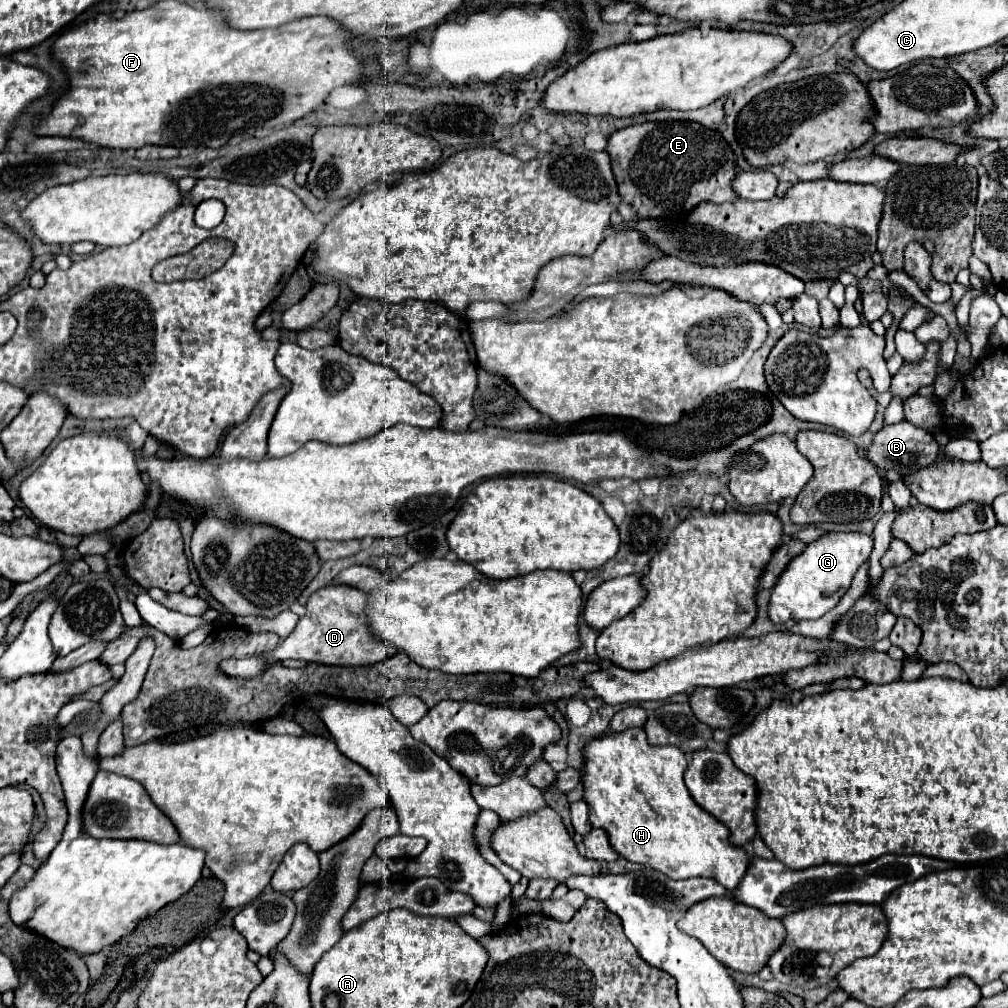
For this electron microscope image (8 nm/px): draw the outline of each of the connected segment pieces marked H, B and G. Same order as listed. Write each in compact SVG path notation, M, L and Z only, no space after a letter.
M626 729L622 733L606 733L592 739L584 749L584 799L590 803L590 823L608 831L614 851L632 861L652 865L654 871L670 879L708 877L722 883L732 893L746 875L752 857L742 847L730 843L730 829L716 817L706 813L688 793L684 785L684 771L688 759L676 747L654 747L646 741L644 729Z
M900 421L896 425L886 425L884 429L880 429L874 437L872 447L866 451L866 457L882 471L882 469L896 469L898 473L912 475L928 465L932 465L940 455L940 445L934 439L934 435L922 427L912 425L910 421Z
M828 533L812 541L802 555L794 557L778 579L770 597L770 619L774 623L818 619L834 609L840 597L850 589L858 567L870 557L872 549L874 539L864 533Z

